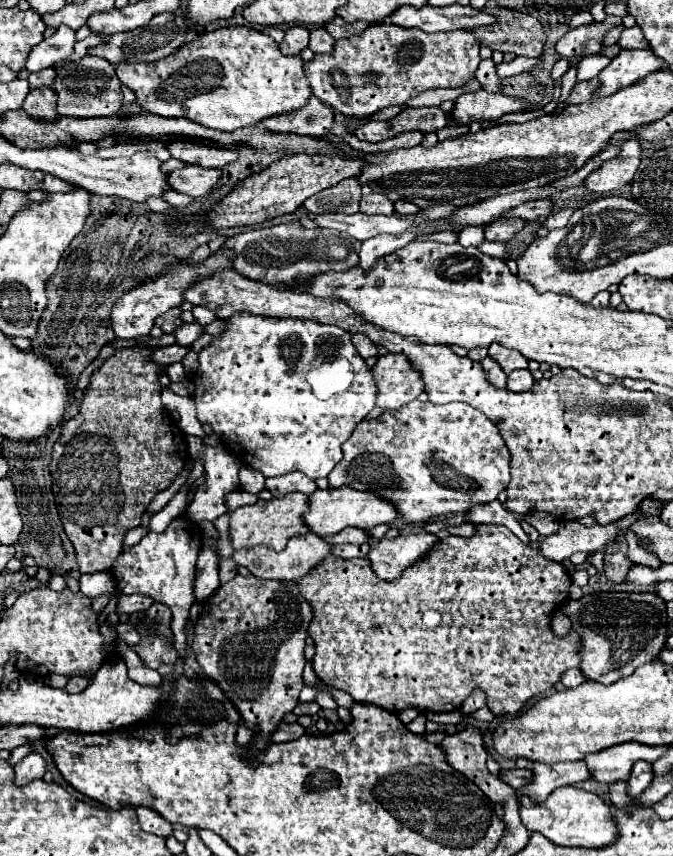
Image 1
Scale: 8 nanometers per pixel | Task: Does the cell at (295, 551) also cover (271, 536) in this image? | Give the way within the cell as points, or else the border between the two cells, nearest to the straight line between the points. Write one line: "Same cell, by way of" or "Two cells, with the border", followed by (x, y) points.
Two cells, with the border (234, 551), (240, 551), (244, 548), (250, 550), (254, 546), (267, 546), (276, 552), (281, 552), (285, 549), (291, 537), (308, 532)

